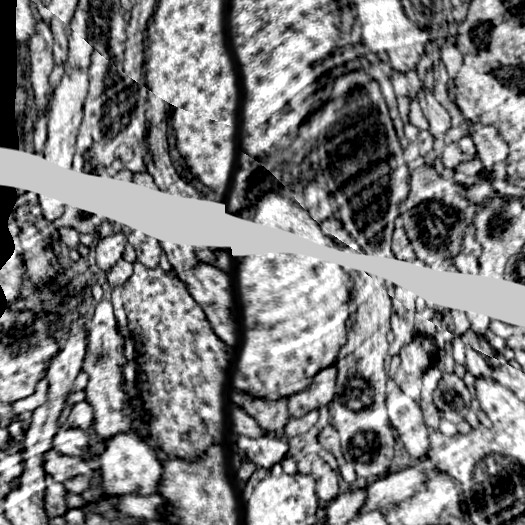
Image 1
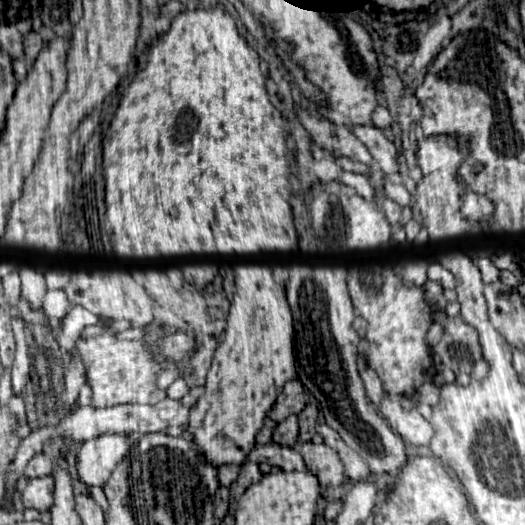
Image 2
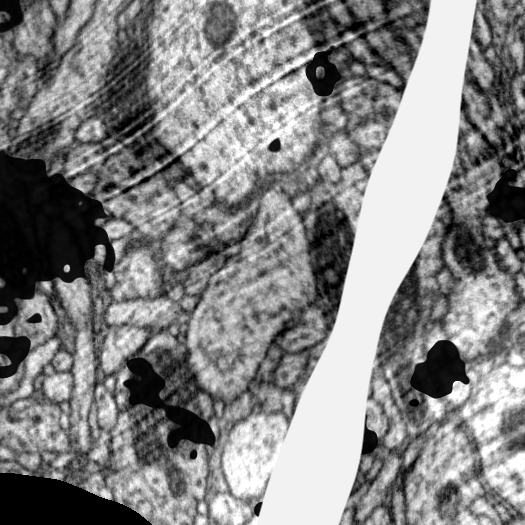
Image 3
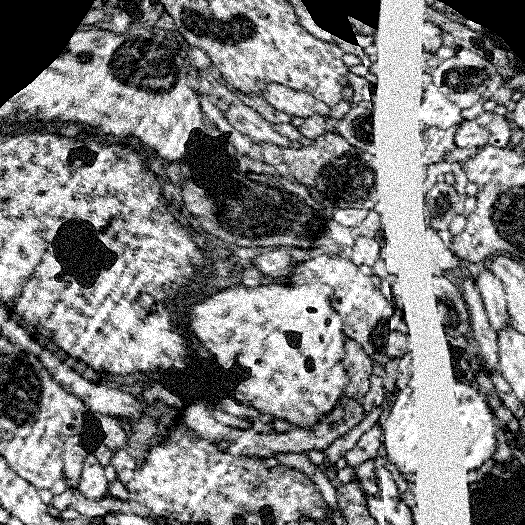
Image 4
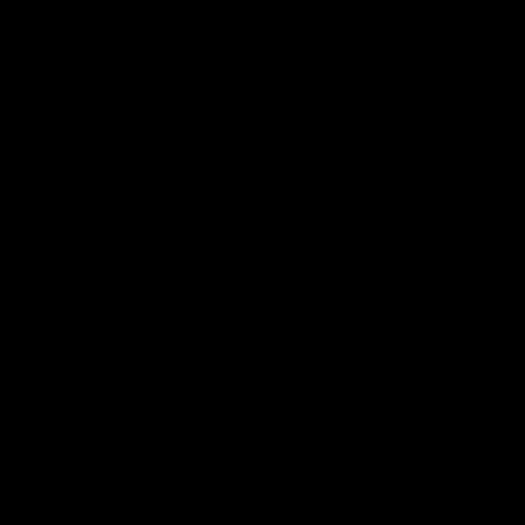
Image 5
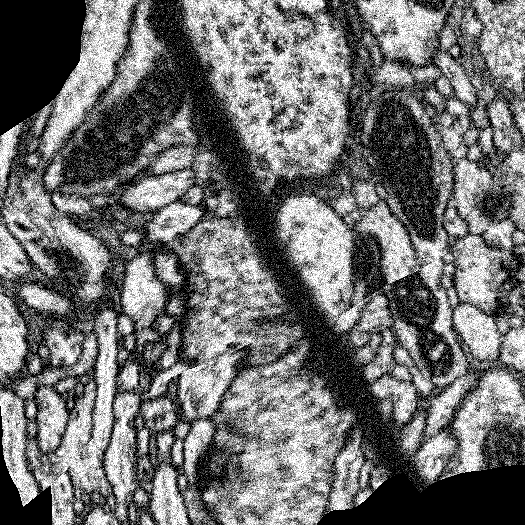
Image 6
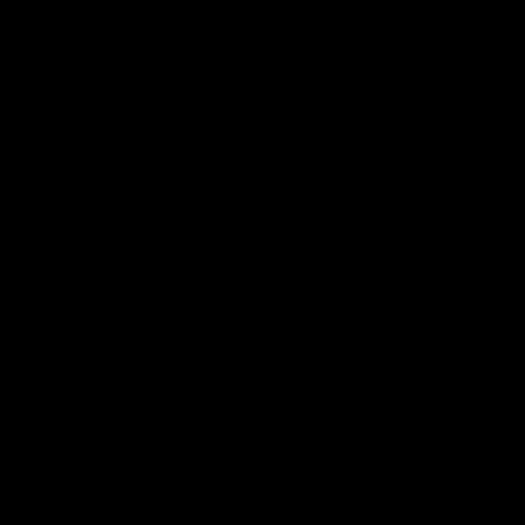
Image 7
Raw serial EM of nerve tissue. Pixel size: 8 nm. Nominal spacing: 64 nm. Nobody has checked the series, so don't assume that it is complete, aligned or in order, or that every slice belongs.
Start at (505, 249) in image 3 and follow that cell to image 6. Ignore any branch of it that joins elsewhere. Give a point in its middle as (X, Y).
(499, 235)

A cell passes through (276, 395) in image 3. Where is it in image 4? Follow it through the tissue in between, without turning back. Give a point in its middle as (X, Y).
(369, 445)

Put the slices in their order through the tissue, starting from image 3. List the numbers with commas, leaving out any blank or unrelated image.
3, 2, 6, 1, 4

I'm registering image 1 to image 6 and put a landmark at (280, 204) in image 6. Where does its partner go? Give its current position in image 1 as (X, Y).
(260, 209)

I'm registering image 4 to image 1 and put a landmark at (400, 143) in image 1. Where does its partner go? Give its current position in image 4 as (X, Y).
(260, 169)

